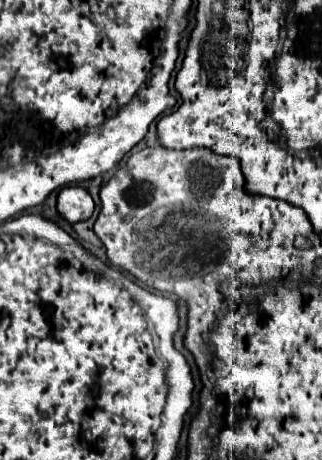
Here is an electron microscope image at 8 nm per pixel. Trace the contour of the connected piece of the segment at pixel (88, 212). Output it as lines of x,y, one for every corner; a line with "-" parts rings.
66,186
58,194
58,212
72,224
80,220
88,220
94,212
94,200
84,188

